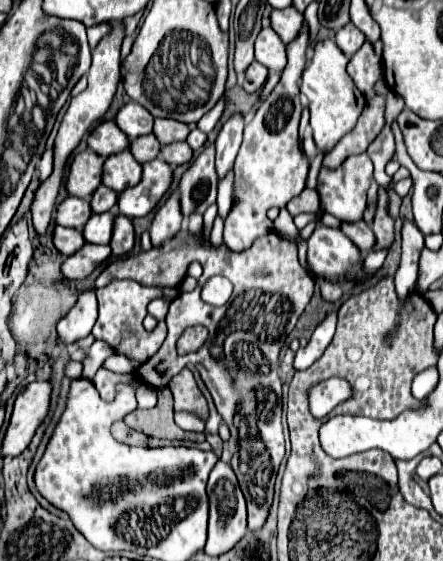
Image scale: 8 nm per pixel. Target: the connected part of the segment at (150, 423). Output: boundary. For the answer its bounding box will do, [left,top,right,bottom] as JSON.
[124,388,204,442]

